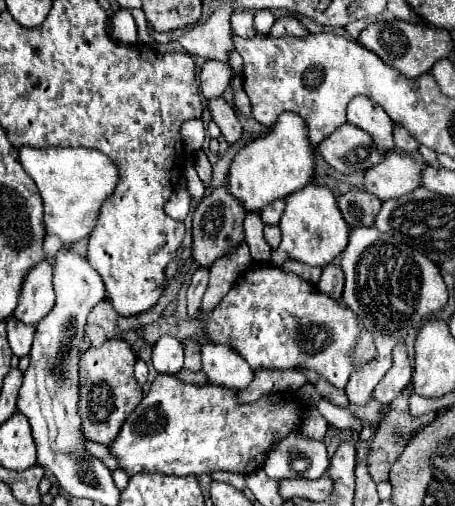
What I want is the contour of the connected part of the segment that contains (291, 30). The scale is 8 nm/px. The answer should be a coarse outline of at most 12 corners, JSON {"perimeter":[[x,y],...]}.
{"perimeter":[[294,16],[276,18],[272,36],[306,36]]}

